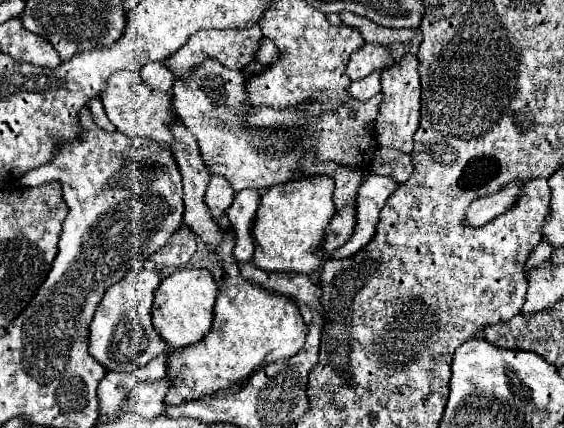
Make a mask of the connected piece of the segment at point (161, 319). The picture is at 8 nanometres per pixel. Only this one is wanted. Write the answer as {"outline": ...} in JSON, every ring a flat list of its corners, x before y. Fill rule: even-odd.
{"outline":[[179,269,161,281,155,291,153,327,171,347,187,347,205,337,213,321,213,305,217,297,217,283,207,269]]}

